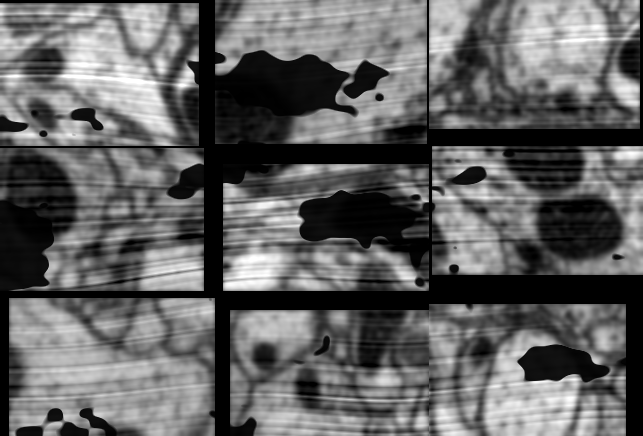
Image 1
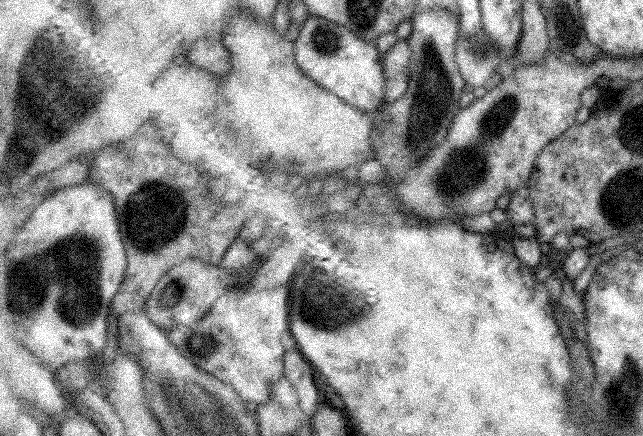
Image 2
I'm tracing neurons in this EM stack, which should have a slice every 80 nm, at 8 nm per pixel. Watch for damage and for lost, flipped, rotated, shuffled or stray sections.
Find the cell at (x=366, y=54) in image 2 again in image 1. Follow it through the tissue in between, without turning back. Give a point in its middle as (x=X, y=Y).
(x=268, y=333)

